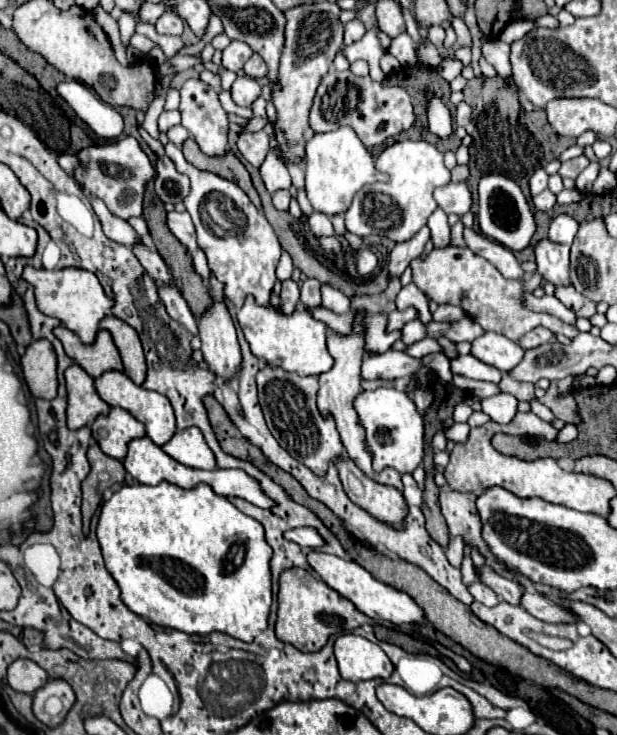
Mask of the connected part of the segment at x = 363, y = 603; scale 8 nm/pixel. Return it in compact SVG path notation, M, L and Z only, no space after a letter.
M317 550L307 554L307 562L329 588L333 588L339 596L347 598L349 602L353 602L355 608L359 612L367 614L369 618L389 620L393 624L413 624L413 622L425 620L423 610L405 592L399 592L399 590L375 580L363 566L359 566L355 562L349 562L349 560L343 560L339 556L331 556L325 552L317 552Z

